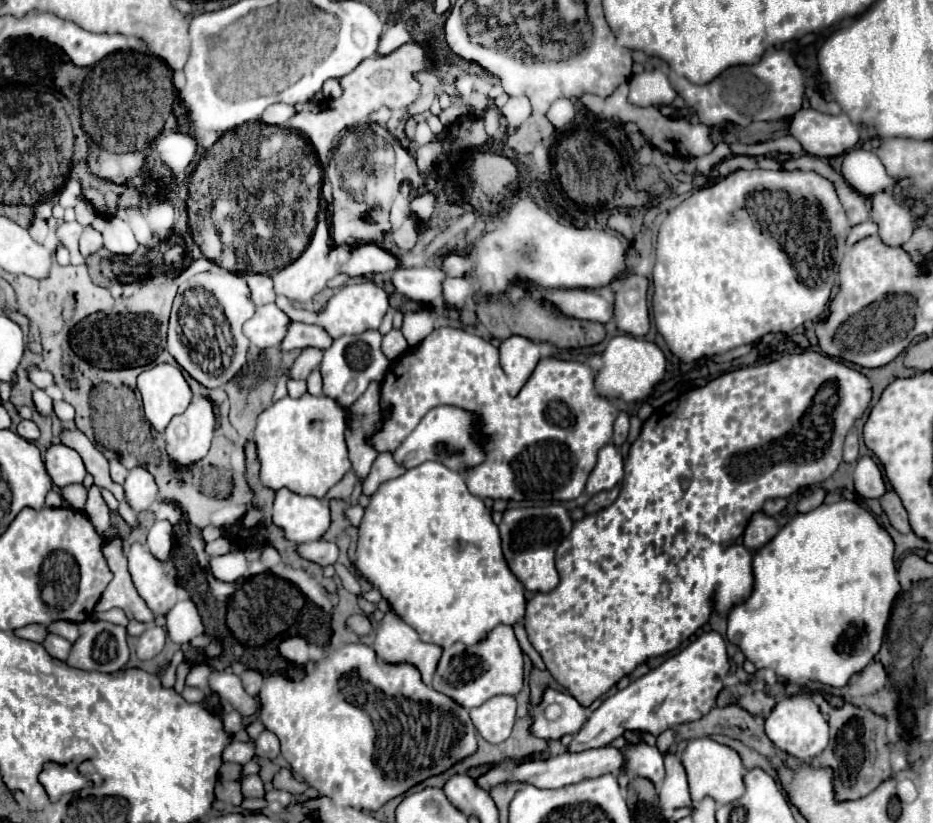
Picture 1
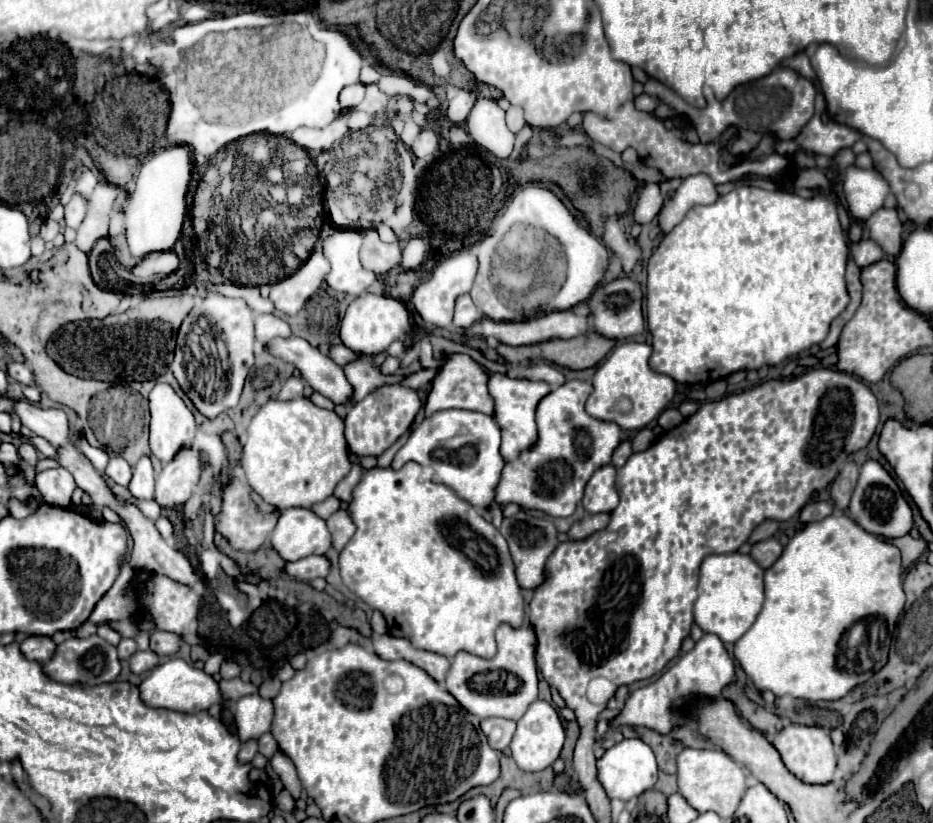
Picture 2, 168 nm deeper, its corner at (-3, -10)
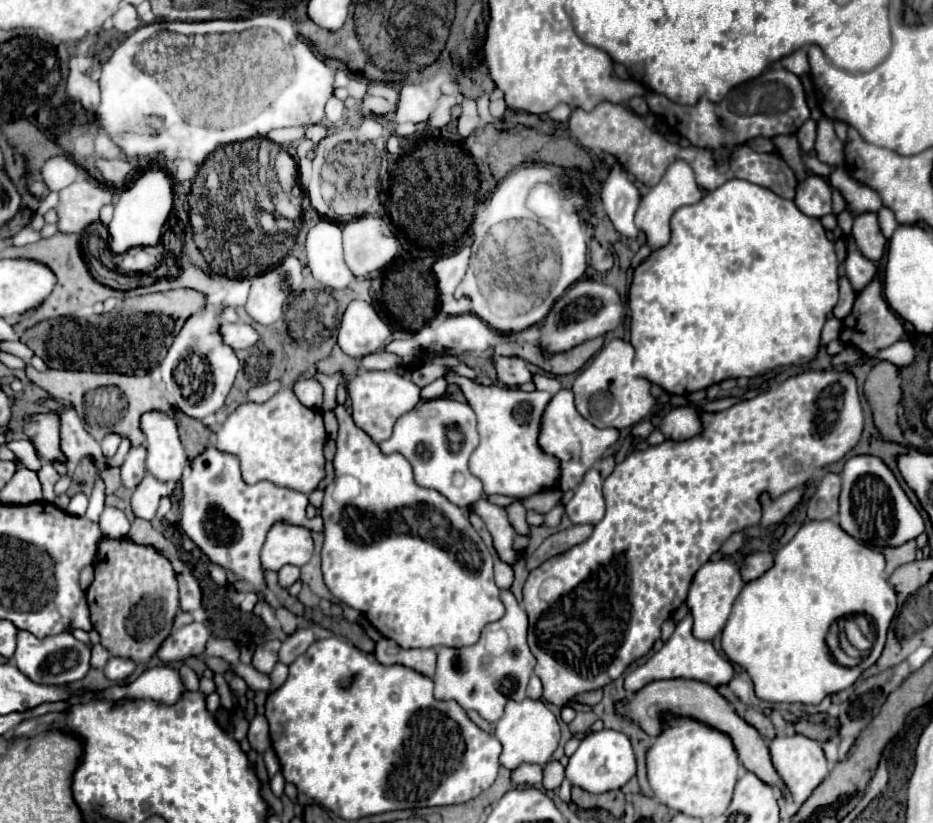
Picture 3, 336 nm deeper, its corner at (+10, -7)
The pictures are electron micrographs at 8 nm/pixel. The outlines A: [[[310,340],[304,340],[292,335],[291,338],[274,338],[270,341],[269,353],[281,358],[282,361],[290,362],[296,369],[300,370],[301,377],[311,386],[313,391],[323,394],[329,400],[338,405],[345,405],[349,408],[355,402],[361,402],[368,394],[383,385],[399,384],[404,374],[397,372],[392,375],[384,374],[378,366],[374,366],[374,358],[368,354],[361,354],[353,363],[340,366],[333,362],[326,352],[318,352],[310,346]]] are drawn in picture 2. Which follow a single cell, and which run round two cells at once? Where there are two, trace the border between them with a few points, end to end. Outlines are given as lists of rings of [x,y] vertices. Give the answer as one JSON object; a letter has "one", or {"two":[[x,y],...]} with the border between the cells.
{"A":{"two":[[342,366],[341,369],[344,372],[345,378],[352,386],[352,393],[345,405]]}}

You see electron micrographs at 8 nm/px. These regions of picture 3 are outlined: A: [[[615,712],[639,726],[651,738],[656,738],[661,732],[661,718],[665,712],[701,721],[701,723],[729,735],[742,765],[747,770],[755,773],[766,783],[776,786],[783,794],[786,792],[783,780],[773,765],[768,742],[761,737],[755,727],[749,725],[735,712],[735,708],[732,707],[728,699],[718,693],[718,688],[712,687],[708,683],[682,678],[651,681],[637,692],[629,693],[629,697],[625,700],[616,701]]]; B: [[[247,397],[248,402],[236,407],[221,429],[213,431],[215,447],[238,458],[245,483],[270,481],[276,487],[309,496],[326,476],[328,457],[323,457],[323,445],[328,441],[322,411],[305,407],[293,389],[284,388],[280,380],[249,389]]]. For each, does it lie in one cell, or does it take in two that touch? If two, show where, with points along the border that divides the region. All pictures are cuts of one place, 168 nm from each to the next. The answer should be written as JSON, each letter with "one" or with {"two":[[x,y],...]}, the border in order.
{"A":"one","B":{"two":[[282,387],[263,402],[248,402]]}}

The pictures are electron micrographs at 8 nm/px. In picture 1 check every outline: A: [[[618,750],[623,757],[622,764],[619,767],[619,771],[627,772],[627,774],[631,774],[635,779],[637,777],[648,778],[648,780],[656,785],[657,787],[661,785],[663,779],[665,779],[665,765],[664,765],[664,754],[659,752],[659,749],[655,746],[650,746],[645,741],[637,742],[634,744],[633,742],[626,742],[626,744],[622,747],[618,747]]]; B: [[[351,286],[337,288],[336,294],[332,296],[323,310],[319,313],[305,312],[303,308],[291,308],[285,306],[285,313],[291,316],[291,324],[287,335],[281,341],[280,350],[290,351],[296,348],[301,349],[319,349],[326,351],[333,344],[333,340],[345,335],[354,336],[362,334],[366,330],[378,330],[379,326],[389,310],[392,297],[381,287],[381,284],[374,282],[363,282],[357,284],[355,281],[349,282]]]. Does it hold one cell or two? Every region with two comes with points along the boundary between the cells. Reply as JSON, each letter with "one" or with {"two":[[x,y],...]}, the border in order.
{"A":"one","B":{"two":[[292,321],[296,320],[320,325],[333,339]]}}

